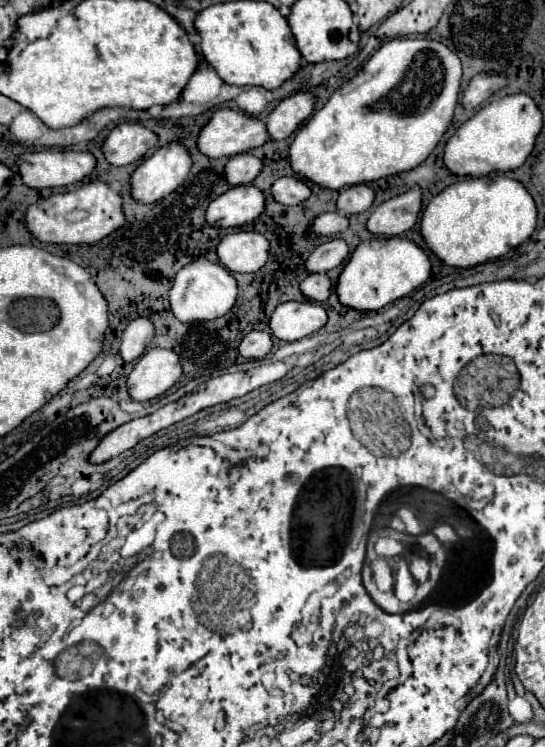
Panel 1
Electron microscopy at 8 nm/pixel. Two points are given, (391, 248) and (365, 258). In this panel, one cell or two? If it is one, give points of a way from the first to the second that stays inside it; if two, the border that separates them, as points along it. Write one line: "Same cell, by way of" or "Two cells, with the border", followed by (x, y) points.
Same cell, by way of (378, 252)

